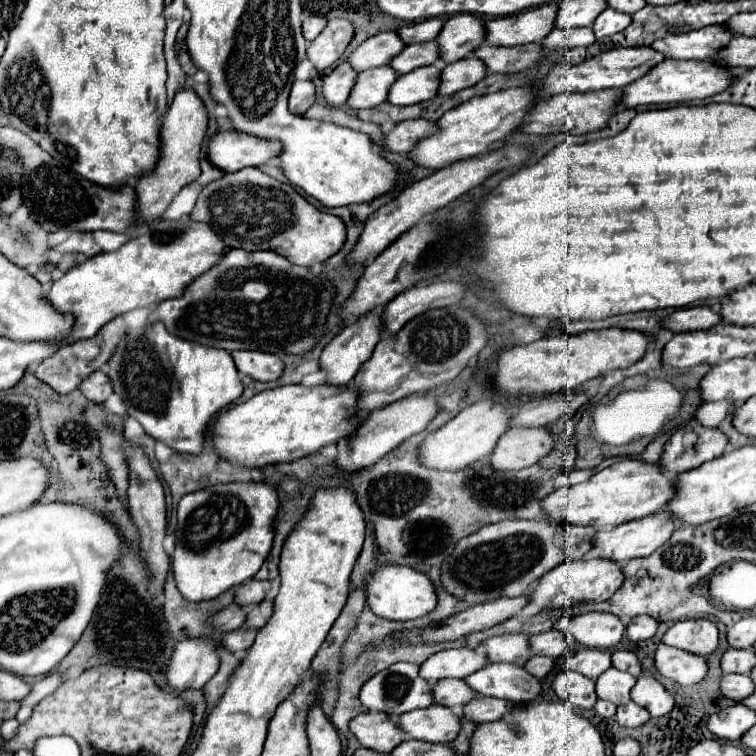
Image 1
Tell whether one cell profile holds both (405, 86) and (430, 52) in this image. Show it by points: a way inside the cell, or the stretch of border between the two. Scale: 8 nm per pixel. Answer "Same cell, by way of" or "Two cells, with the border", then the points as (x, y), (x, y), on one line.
Two cells, with the border (400, 75), (408, 74), (409, 72), (416, 70), (417, 68), (434, 65)

